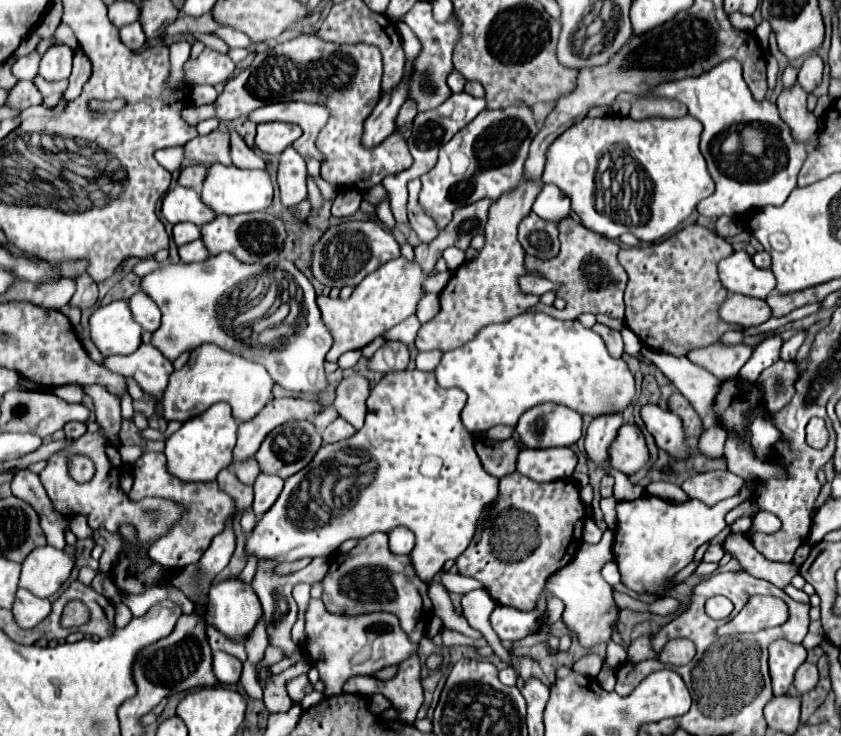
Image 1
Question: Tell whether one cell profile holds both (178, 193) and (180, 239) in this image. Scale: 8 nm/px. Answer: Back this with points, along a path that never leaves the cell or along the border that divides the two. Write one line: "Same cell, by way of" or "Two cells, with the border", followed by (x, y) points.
Two cells, with the border (174, 226), (182, 222), (189, 222), (201, 228)

